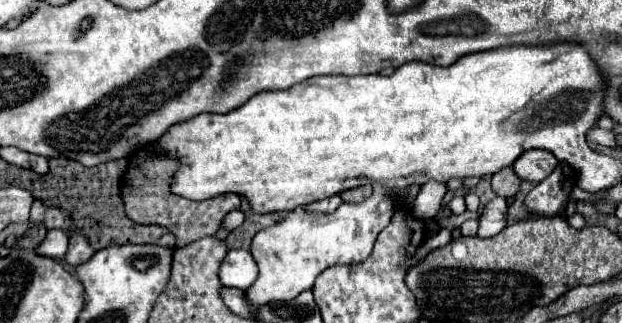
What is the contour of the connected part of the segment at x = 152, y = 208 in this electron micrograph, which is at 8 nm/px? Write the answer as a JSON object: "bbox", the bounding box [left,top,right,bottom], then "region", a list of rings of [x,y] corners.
{"bbox":[121,143,241,247],"region":[[[153,143],[139,147],[129,155],[129,169],[123,175],[123,183],[121,183],[121,199],[125,203],[125,213],[129,219],[141,225],[153,223],[167,227],[175,235],[177,247],[183,247],[191,241],[197,241],[199,237],[215,235],[221,229],[223,217],[229,211],[241,207],[241,197],[235,193],[227,193],[221,195],[219,199],[209,199],[209,201],[183,199],[171,191],[171,181],[177,169],[179,169],[177,159],[155,151]]]}

